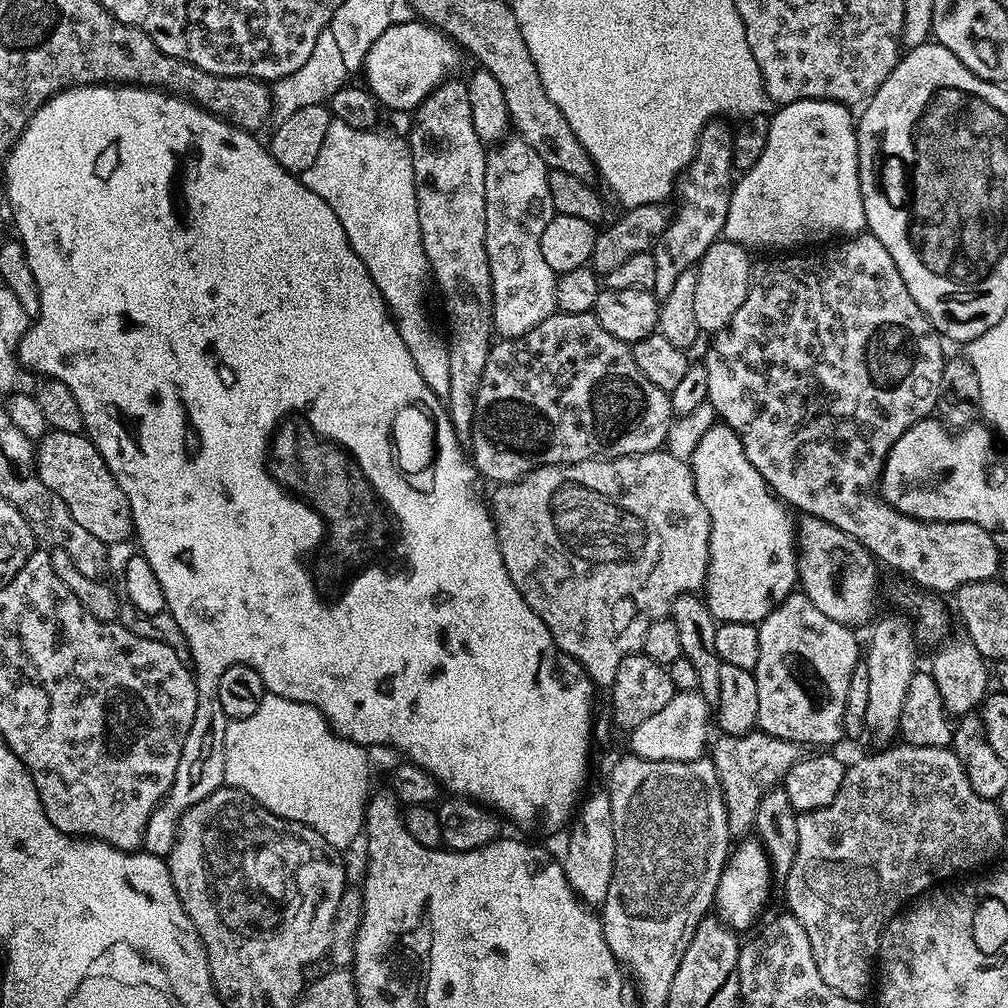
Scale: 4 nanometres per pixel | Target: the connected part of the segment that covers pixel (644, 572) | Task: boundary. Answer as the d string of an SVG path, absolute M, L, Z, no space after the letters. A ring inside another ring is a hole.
M666 450L535 468L533 472L525 472L516 478L513 484L502 485L493 494L492 500L490 496L490 511L492 523L496 526L496 541L500 547L502 562L514 586L520 591L530 610L534 610L534 614L542 618L560 651L578 661L593 685L600 687L601 684L604 690L611 689L618 674L618 666L622 666L624 659L641 651L640 640L646 634L650 622L665 619L671 613L672 603L679 596L699 593L704 581L708 579L710 518L706 514L706 506L702 506L702 498L698 498L689 461L674 458L674 454Z

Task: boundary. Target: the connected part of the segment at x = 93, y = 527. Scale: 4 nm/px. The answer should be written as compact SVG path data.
M49 430L40 437L35 450L36 473L54 494L58 494L58 498L62 498L62 502L66 502L78 526L90 530L94 538L109 546L120 544L133 535L130 502L87 435Z

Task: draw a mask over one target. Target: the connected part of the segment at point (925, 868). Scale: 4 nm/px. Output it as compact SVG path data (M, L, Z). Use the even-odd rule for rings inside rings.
M900 742L895 746L888 746L883 750L876 751L880 752L874 753L873 756L864 756L861 760L856 760L853 764L849 763L845 767L842 786L838 786L838 794L834 794L834 802L830 802L830 806L822 806L822 810L801 812L797 815L798 854L794 854L794 866L790 866L790 874L783 881L784 892L788 895L787 911L794 918L798 918L802 930L806 930L806 938L810 938L810 950L814 954L818 974L822 974L822 982L826 982L826 986L830 986L830 990L842 994L842 998L859 1001L865 999L868 983L871 980L873 983L874 961L880 950L880 936L892 917L933 886L951 881L955 877L952 876L955 872L968 874L984 866L979 866L979 864L986 863L1004 844L1004 820L1006 820L1005 813L1000 811L997 801L987 800L974 794L974 790L970 786L970 778L966 778L966 770L962 766L962 762L958 762L958 758L952 753L951 747L914 746Z

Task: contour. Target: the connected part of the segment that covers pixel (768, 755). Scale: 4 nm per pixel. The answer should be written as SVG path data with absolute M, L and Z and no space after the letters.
M753 730L741 736L717 735L710 748L710 758L716 767L726 818L733 837L744 838L753 831L758 802L771 788L783 781L785 774L802 758L801 745L774 738L770 734Z

